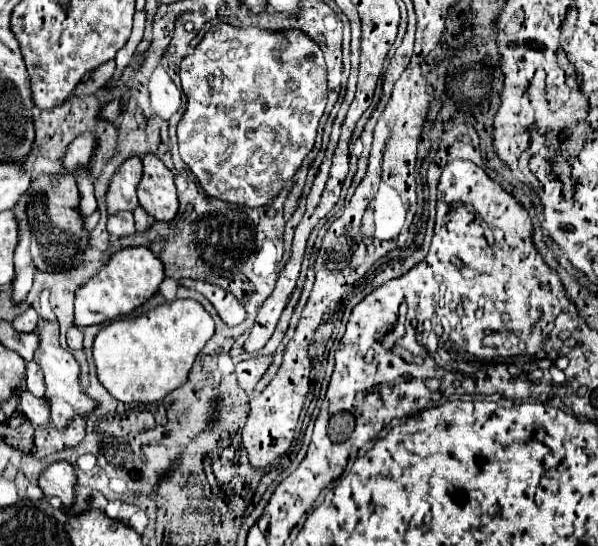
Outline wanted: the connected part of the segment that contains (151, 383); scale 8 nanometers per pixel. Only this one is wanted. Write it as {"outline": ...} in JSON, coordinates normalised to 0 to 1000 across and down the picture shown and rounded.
{"outline":[[[294,548],[288,555],[274,555],[227,584],[204,584],[191,588],[167,603],[167,610],[157,621],[157,661],[161,661],[161,683],[164,698],[177,709],[177,716],[194,727],[204,738],[261,738],[271,734],[281,720],[304,709],[314,698],[314,683],[331,654],[331,647],[341,639],[341,632],[358,614],[358,588],[341,570],[341,562],[331,551],[321,548]]]}

